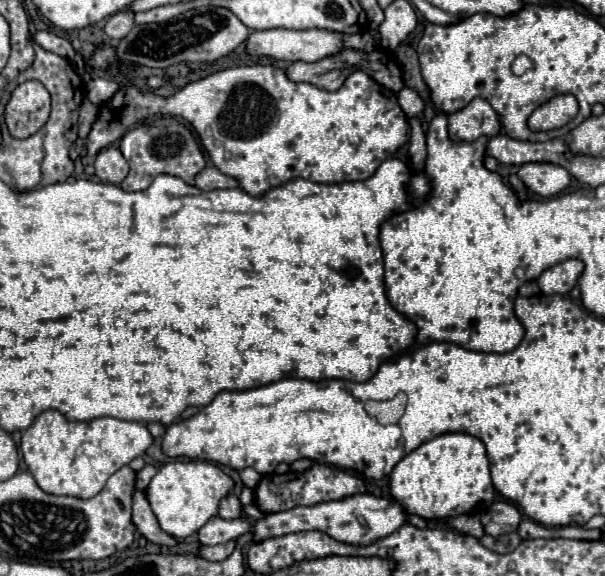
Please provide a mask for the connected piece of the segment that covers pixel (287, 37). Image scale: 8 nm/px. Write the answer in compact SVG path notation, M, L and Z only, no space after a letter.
M274 28L274 30L260 30L260 32L250 32L246 40L246 52L252 56L272 56L278 60L304 60L304 62L316 62L322 60L324 56L332 56L332 52L340 52L340 48L376 48L376 42L368 32L364 34L336 34L328 30L284 30L284 28Z

